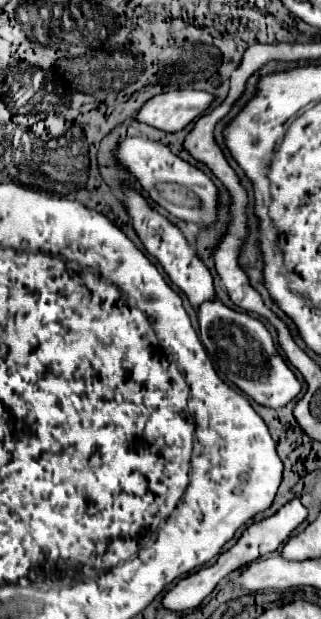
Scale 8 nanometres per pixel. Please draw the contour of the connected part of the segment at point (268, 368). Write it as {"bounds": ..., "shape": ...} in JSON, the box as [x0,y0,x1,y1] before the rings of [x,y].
{"bounds":[198,300,302,408],"shape":[[[214,300],[204,302],[200,306],[198,322],[200,340],[208,350],[208,356],[212,358],[214,366],[246,396],[252,396],[252,400],[268,408],[282,408],[294,398],[298,398],[298,394],[302,392],[302,384],[298,382],[294,370],[290,370],[286,358],[278,354],[272,334],[258,318],[240,310],[232,310],[220,300]]]}

